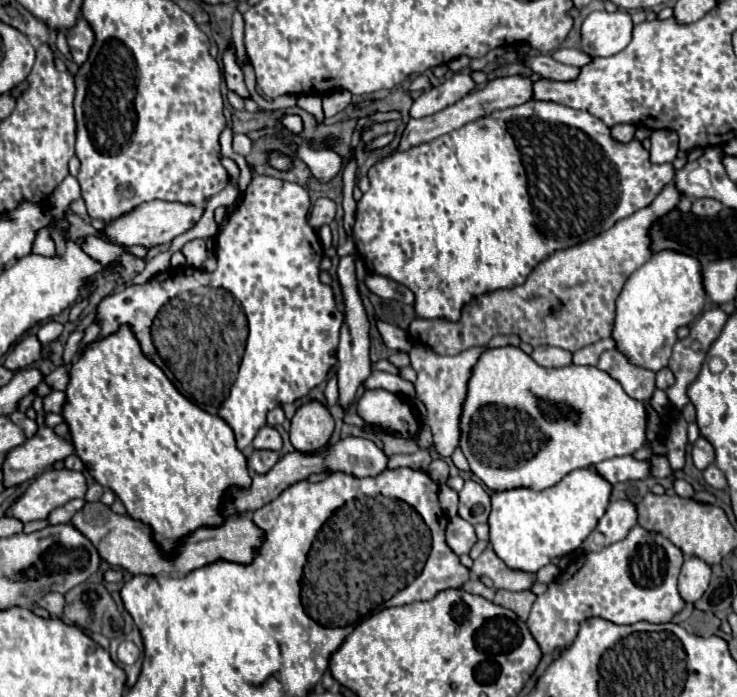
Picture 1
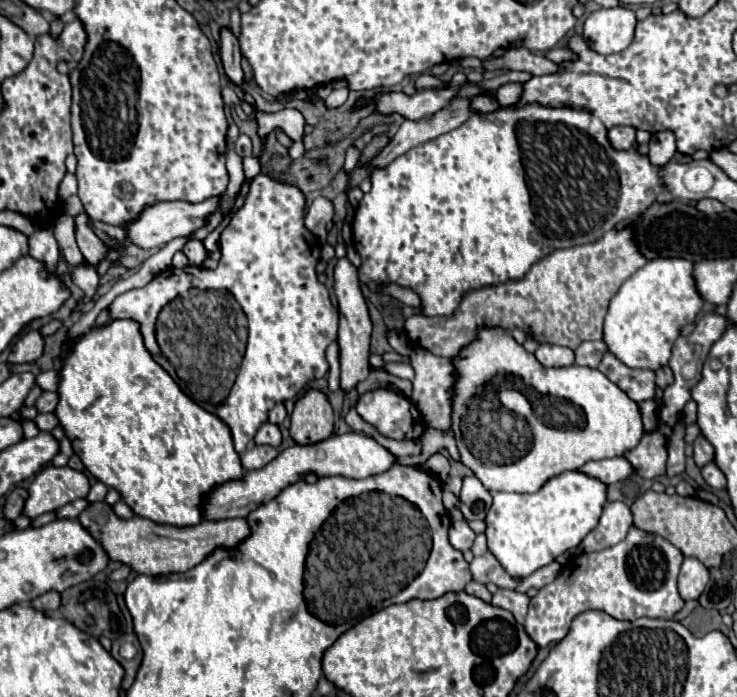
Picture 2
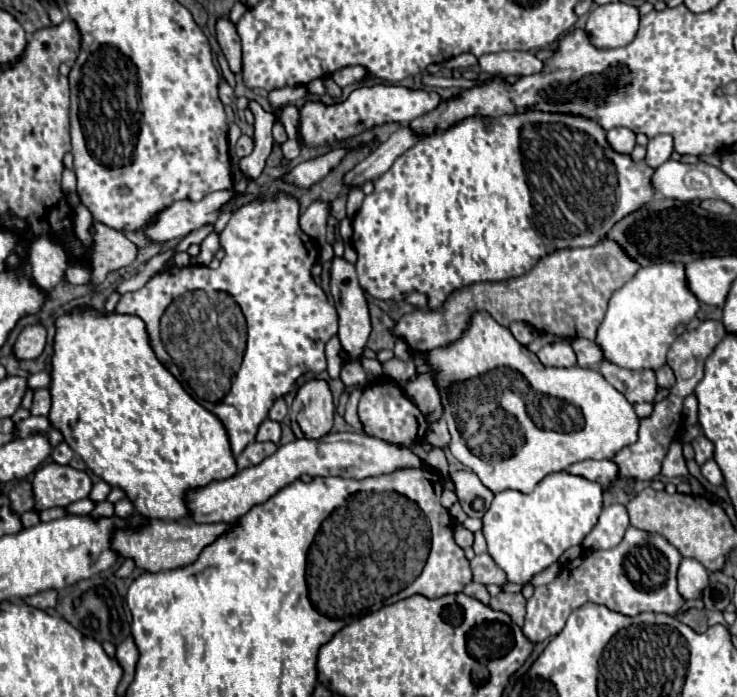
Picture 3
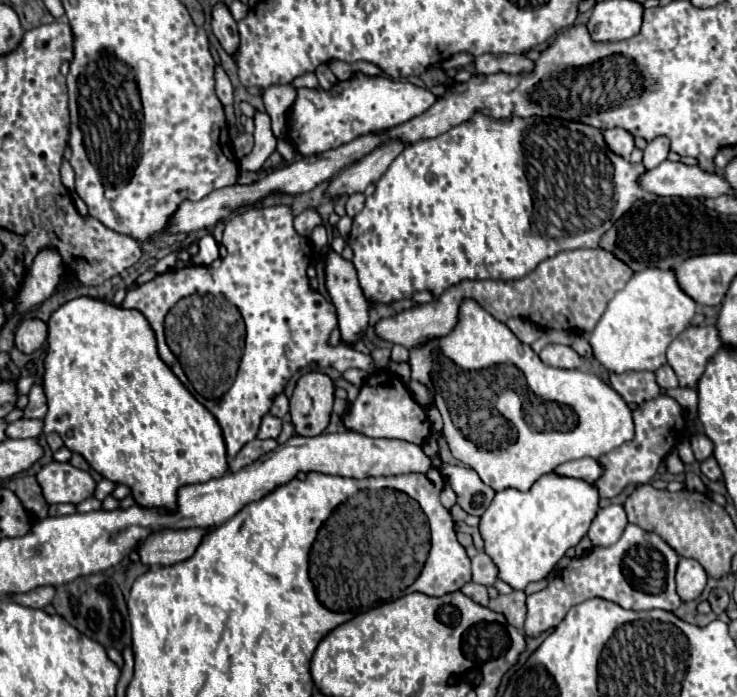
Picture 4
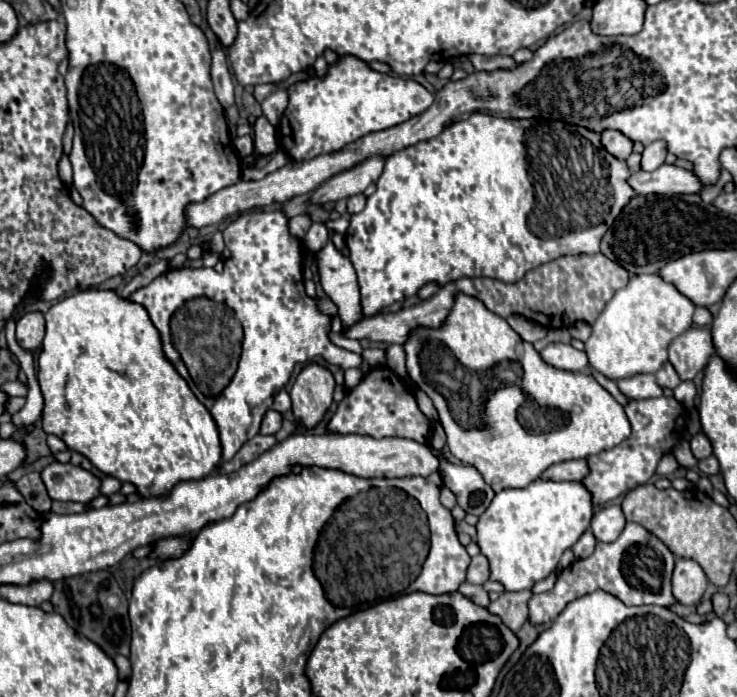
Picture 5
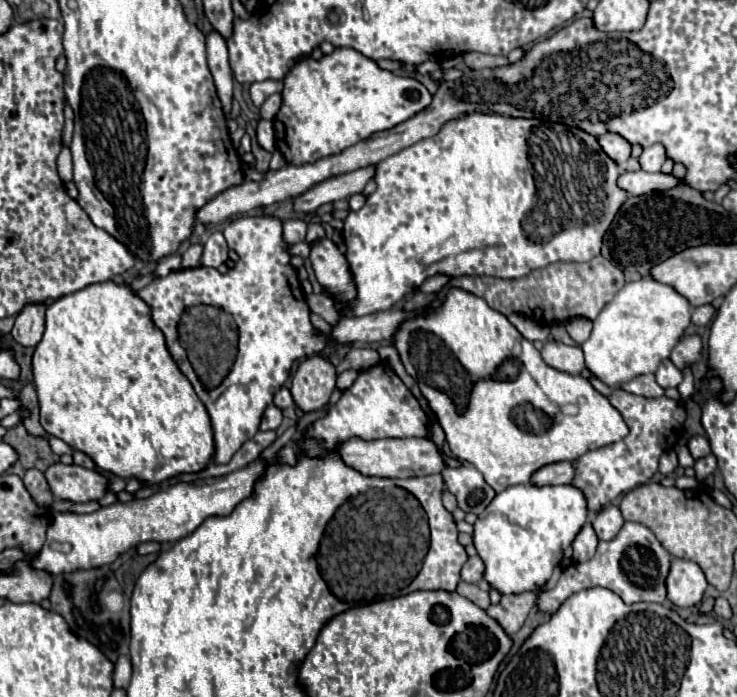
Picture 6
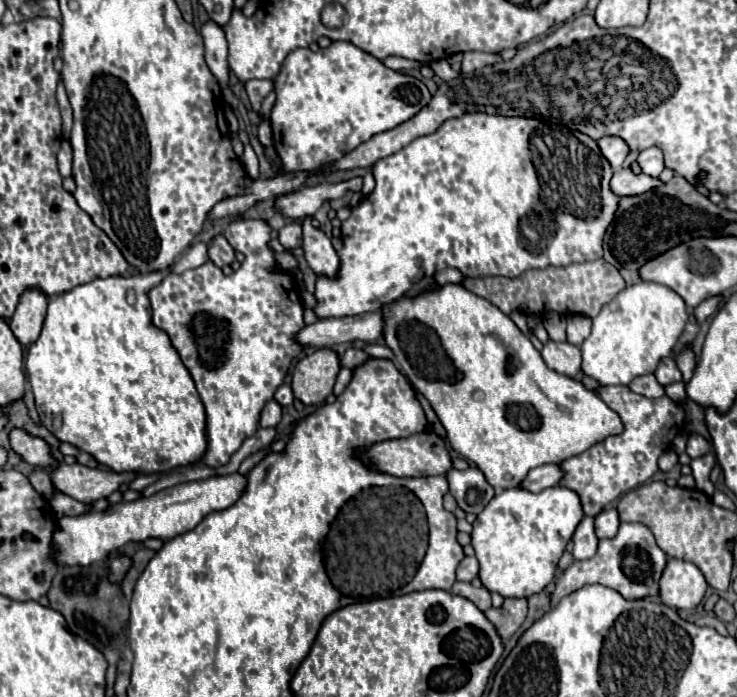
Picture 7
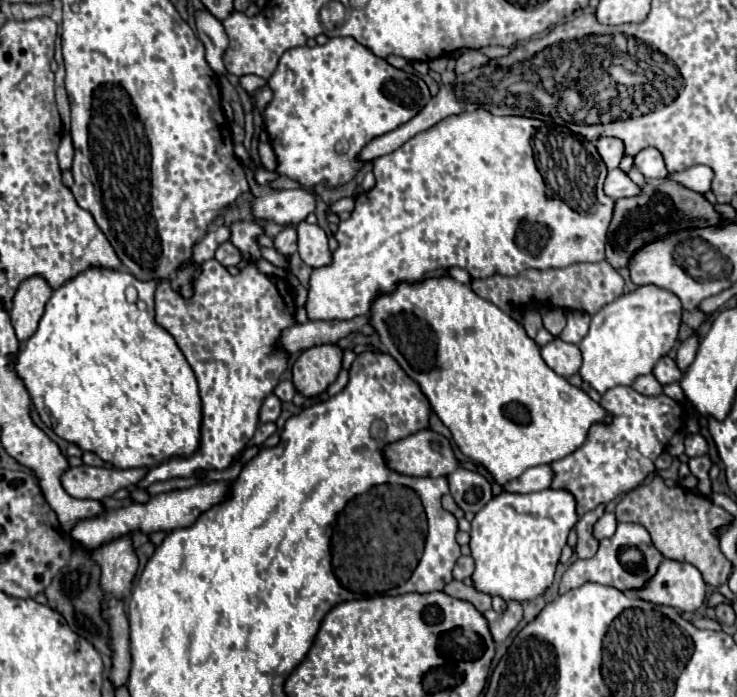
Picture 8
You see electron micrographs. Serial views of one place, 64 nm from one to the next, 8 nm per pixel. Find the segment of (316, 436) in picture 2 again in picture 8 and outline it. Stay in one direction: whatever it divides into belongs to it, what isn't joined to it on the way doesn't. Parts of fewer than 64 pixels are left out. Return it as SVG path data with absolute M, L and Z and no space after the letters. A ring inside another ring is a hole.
M334 344L312 346L304 350L292 366L292 382L304 396L318 396L338 376L342 366L342 348Z

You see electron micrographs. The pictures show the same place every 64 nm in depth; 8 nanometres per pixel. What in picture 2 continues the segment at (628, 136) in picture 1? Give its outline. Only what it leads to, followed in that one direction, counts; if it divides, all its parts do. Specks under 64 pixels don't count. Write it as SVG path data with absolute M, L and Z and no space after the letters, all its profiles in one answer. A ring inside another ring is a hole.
M616 126L608 130L608 140L616 150L630 150L636 144L636 130L630 126Z

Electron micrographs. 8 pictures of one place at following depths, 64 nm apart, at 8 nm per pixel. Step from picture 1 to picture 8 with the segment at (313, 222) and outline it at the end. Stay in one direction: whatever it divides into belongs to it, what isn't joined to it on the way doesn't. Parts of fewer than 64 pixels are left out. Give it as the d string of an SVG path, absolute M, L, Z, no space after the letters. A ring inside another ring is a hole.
M286 226L282 228L282 232L274 238L274 248L276 252L290 256L296 252L296 228L294 226Z

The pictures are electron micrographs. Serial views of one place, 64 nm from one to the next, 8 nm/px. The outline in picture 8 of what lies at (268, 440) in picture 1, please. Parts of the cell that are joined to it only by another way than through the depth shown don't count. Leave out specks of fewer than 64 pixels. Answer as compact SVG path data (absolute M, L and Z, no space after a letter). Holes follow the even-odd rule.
M276 394L266 396L262 408L260 408L260 422L276 422L282 411L282 402Z

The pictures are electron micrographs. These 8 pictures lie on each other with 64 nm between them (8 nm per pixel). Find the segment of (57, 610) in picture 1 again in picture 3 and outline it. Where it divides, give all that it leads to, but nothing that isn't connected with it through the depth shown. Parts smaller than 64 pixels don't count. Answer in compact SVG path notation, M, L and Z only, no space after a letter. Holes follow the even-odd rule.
M44 590L40 594L34 594L34 596L24 598L24 602L28 606L40 608L40 610L48 610L48 608L54 608L56 606L56 598L58 598L58 592L56 590Z

